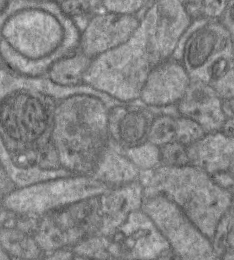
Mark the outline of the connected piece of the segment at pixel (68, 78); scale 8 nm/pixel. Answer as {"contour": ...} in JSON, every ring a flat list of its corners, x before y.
{"contour":[[75,52,53,63,47,75,52,81,60,85,80,84,91,61,92,58,85,54]]}

